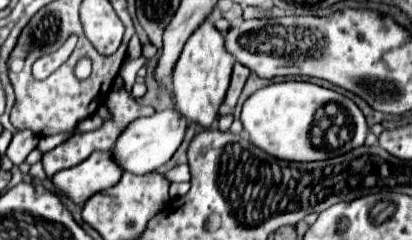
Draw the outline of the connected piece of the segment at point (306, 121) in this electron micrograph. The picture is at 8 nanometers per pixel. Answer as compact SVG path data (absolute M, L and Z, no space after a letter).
M279 82L269 84L257 92L253 92L241 112L241 122L245 132L249 134L249 140L263 148L265 152L271 152L273 156L279 156L283 160L295 160L295 162L311 162L311 160L323 160L323 152L313 146L311 142L311 124L315 120L315 112L323 108L329 102L343 102L345 98L333 90L321 88L311 82Z

